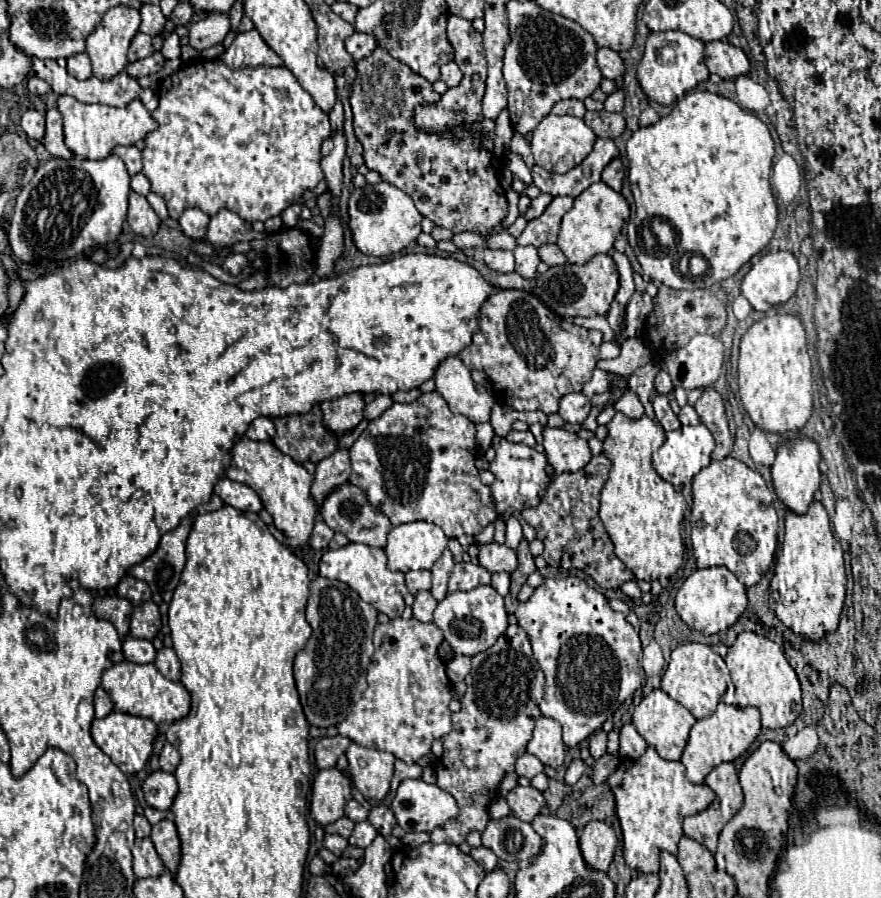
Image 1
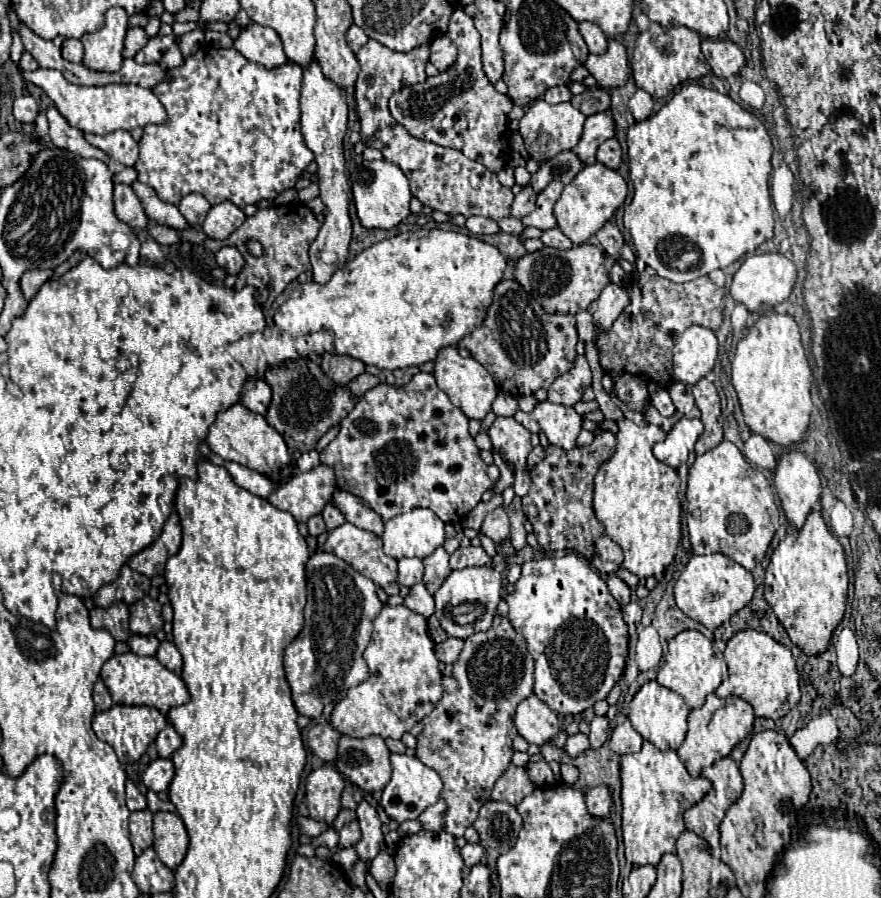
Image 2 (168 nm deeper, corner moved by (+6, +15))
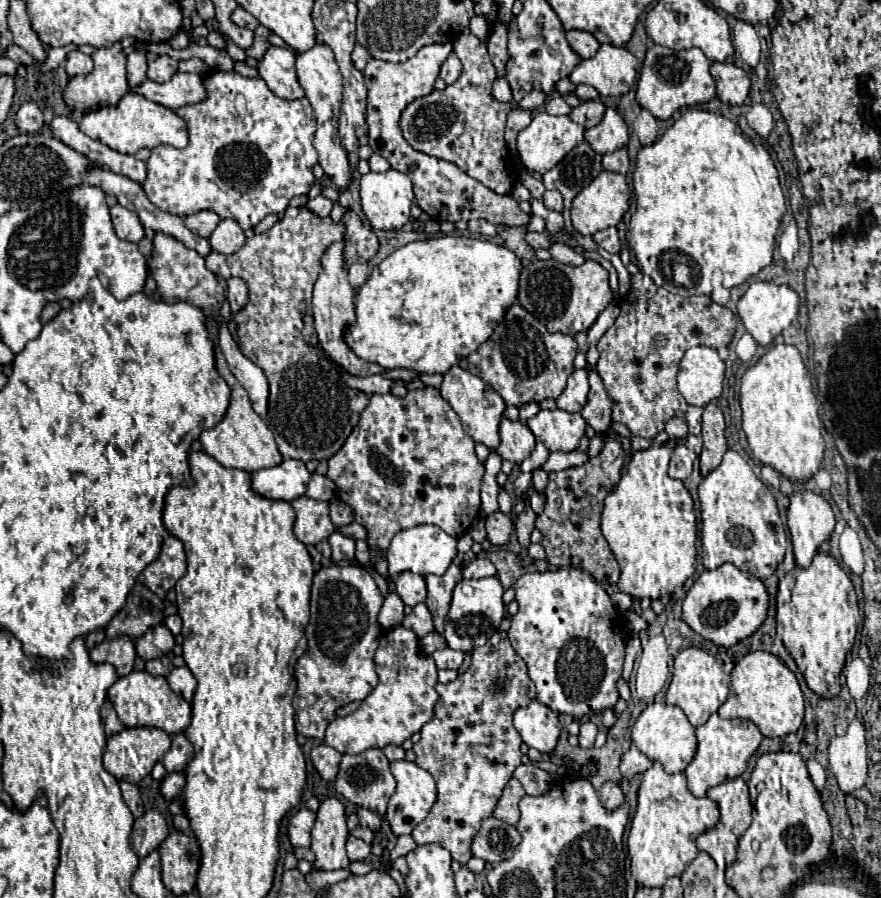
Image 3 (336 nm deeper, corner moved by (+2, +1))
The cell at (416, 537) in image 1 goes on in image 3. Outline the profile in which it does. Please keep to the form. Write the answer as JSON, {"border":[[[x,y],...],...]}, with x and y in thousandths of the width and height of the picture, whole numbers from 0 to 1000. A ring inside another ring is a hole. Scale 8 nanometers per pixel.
{"border":[[[478,584],[464,590],[455,590],[446,597],[444,608],[439,612],[439,626],[442,626],[442,639],[444,644],[448,644],[451,639],[464,635],[478,641],[485,639],[496,639],[501,641],[510,628],[514,626],[514,621],[519,619],[519,610],[516,610],[519,601],[510,595],[505,595],[498,586],[489,586],[489,584]]]}

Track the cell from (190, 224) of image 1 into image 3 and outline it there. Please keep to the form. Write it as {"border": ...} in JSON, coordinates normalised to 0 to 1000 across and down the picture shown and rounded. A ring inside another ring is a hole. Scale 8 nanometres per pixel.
{"border":[[[228,234],[228,236],[221,236],[217,241],[210,243],[210,252],[215,256],[219,256],[219,261],[224,263],[230,263],[230,265],[237,265],[242,261],[242,256],[246,254],[249,249],[249,241],[242,238],[240,234]]]}

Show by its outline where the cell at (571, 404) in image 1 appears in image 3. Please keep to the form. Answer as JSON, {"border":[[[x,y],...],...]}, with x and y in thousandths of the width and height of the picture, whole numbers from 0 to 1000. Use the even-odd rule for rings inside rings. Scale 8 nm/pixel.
{"border":[[[653,412],[637,441],[632,443],[632,454],[644,457],[644,459],[659,459],[659,454],[666,448],[669,439],[669,425],[666,425],[666,412]]]}

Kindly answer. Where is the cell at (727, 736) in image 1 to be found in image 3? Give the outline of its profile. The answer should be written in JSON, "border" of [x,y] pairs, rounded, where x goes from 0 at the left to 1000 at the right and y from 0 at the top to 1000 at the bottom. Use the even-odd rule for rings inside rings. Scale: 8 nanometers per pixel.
{"border":[[[809,795],[798,808],[791,811],[791,840],[778,857],[784,884],[796,889],[805,878],[839,866],[848,857],[848,849],[859,837],[864,824],[866,820],[855,804],[839,800],[821,802],[816,800],[816,795]]]}

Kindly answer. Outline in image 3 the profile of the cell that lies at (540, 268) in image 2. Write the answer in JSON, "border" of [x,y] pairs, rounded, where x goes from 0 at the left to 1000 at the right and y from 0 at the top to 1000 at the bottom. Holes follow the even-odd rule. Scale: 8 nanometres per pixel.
{"border":[[[605,290],[591,303],[589,339],[614,361],[619,361],[623,370],[637,370],[646,374],[666,370],[694,334],[696,327],[691,321],[691,305],[675,290],[664,290],[659,296],[644,296],[632,290]]]}

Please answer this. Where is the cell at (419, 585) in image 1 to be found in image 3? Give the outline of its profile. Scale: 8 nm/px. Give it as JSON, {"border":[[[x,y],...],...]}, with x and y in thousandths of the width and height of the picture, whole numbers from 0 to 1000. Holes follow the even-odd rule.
{"border":[[[457,637],[448,646],[448,659],[462,675],[471,675],[476,670],[482,670],[485,655],[482,655],[482,644],[478,639],[469,637]]]}

